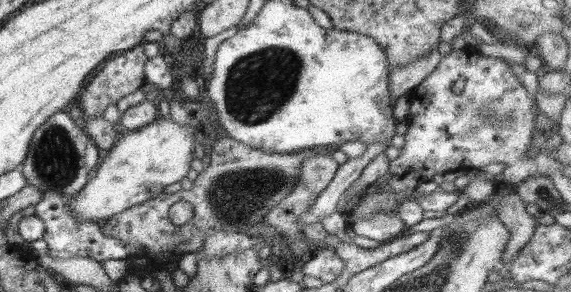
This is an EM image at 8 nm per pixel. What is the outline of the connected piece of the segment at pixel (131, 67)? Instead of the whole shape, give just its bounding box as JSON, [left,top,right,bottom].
[80,45,148,123]

